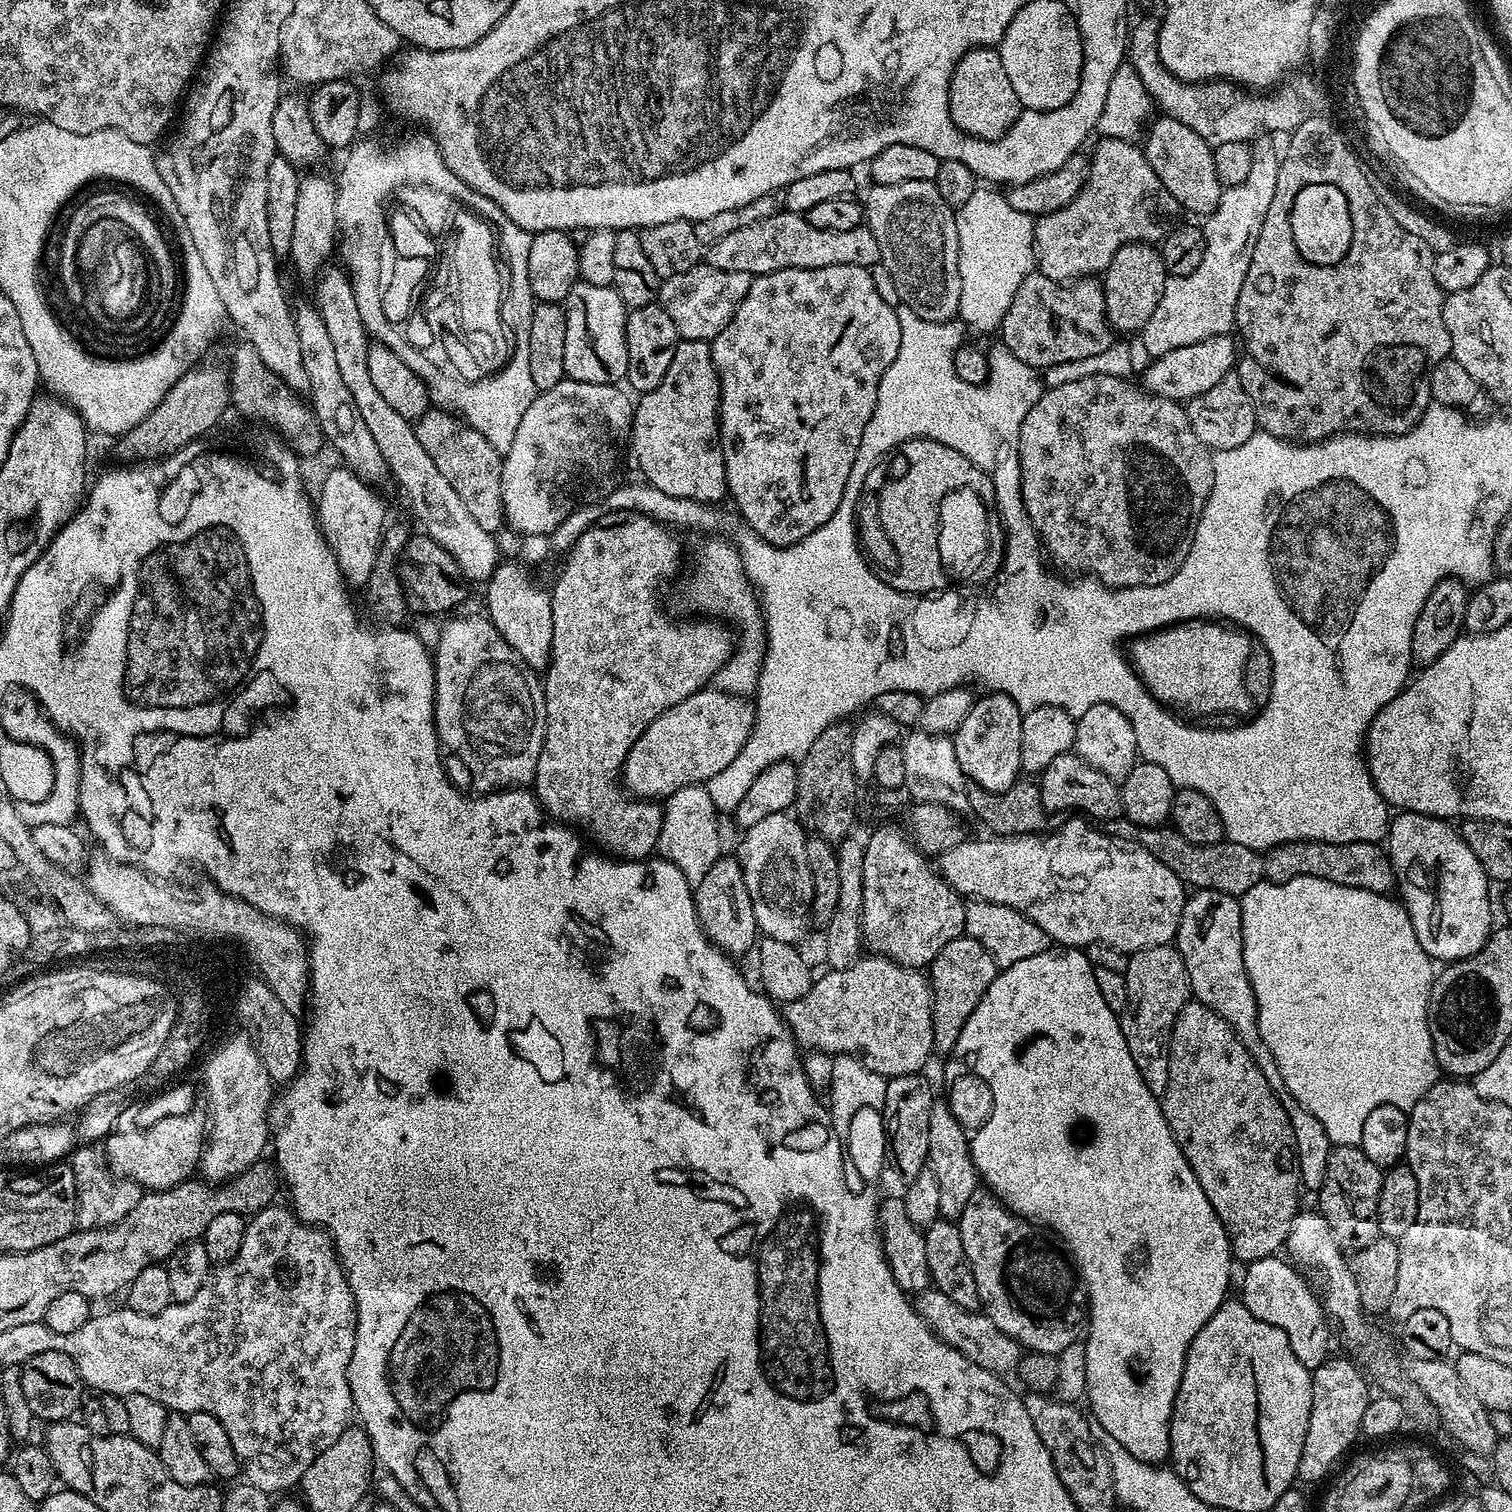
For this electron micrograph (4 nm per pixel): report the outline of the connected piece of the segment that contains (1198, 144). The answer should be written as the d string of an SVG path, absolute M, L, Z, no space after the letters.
M1161 115L1161 120L1151 121L1152 129L1142 140L1146 158L1162 182L1162 186L1180 204L1185 213L1193 212L1196 218L1207 218L1220 204L1222 191L1218 174L1215 173L1213 147L1172 116Z

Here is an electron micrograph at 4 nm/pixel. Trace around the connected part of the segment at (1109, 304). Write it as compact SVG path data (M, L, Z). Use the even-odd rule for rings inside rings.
M1136 241L1120 247L1102 278L1108 323L1113 329L1119 333L1141 331L1162 298L1167 277L1164 259L1155 245Z

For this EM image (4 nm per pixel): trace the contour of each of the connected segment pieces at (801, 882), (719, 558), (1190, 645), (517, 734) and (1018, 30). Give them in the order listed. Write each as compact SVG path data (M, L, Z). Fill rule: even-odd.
M779 812L762 818L762 822L750 826L743 836L738 859L746 878L746 890L750 890L750 902L754 902L757 929L767 939L799 945L804 927L810 924L814 894L810 866L806 866L804 829L795 815Z
M712 540L704 548L696 573L692 576L692 589L688 600L708 618L727 622L734 629L734 651L716 672L714 684L719 691L728 692L737 698L748 698L755 693L764 661L764 613L760 607L756 590L748 580L735 547L724 540ZM732 624L733 625L732 625ZM740 635L740 637L738 636Z
M1196 622L1190 628L1168 630L1168 649L1160 664L1148 664L1139 669L1142 678L1150 684L1150 700L1170 720L1182 728L1196 732L1238 732L1248 728L1250 702L1242 688L1242 672L1246 670L1248 646L1254 643L1247 634L1222 630L1215 622Z
M480 616L452 620L439 631L440 646L434 652L436 737L440 740L440 754L444 757L448 779L461 790L487 794L528 786L535 781L538 754L542 754L546 734L546 702L537 669L522 662L492 621Z
M1023 8L1006 26L998 51L1006 78L1025 109L1049 112L1074 98L1084 73L1084 51L1080 27L1068 8Z

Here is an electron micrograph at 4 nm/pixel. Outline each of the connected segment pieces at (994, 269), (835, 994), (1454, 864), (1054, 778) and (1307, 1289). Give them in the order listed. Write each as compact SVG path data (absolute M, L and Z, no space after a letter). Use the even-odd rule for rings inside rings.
M980 186L974 194L971 194L964 205L958 208L956 212L956 225L958 226L958 274L962 278L962 302L958 313L959 319L963 320L969 329L977 328L980 332L995 333L1001 322L1006 318L1006 310L1010 310L1010 302L1014 302L1014 294L1018 294L1018 286L1027 276L1033 275L1034 265L1036 263L1036 251L1034 250L1034 220L1031 215L1023 213L1022 210L1016 210L1010 206L1007 195L1003 191L997 190L992 186Z
M868 954L863 958L855 960L850 966L845 968L834 968L825 971L825 976L817 975L812 982L812 988L802 998L794 1002L783 1005L782 1015L785 1024L792 1031L792 1038L801 1049L809 1048L812 1052L829 1052L829 1057L857 1056L864 1061L864 1065L870 1070L874 1070L877 1075L885 1078L894 1076L905 1076L906 1074L920 1074L925 1071L928 1059L934 1056L932 1043L934 1042L934 1026L932 1025L932 986L929 977L923 971L903 968L893 960L879 954Z
M1417 812L1393 815L1388 825L1386 851L1392 860L1399 899L1408 912L1414 934L1418 934L1418 942L1422 942L1422 950L1426 950L1433 961L1465 960L1488 945L1488 938L1494 931L1492 904L1488 901L1490 881L1482 870L1482 862L1474 858L1474 850L1466 846L1459 831L1449 821L1439 820L1436 816L1423 816Z
M1071 751L1054 758L1054 762L1050 762L1050 766L1046 766L1046 770L1039 773L1038 785L1044 809L1048 814L1068 812L1064 814L1113 818L1119 817L1124 810L1124 800L1120 797L1121 785Z
M1280 1254L1258 1258L1251 1261L1245 1268L1248 1269L1244 1272L1244 1281L1241 1282L1240 1293L1238 1293L1240 1303L1246 1306L1246 1310L1250 1310L1250 1314L1254 1314L1254 1318L1258 1318L1262 1322L1270 1322L1270 1326L1278 1326L1278 1330L1282 1330L1282 1334L1286 1334L1286 1338L1290 1338L1290 1346L1294 1350L1294 1354L1298 1354L1298 1362L1302 1362L1302 1366L1306 1366L1310 1370L1322 1366L1322 1362L1329 1359L1330 1356L1330 1352L1328 1352L1330 1320L1325 1313L1321 1297L1317 1295L1314 1288L1314 1293L1312 1293L1311 1286L1300 1277L1301 1269L1293 1266Z

